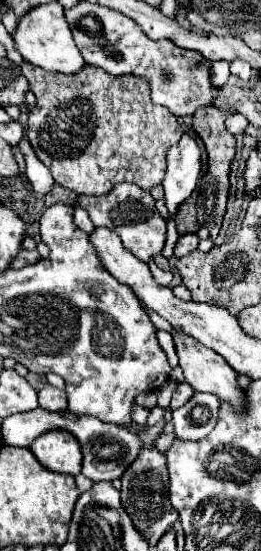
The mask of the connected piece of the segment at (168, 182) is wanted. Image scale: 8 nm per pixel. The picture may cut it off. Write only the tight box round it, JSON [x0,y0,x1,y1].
[161,133,201,259]

